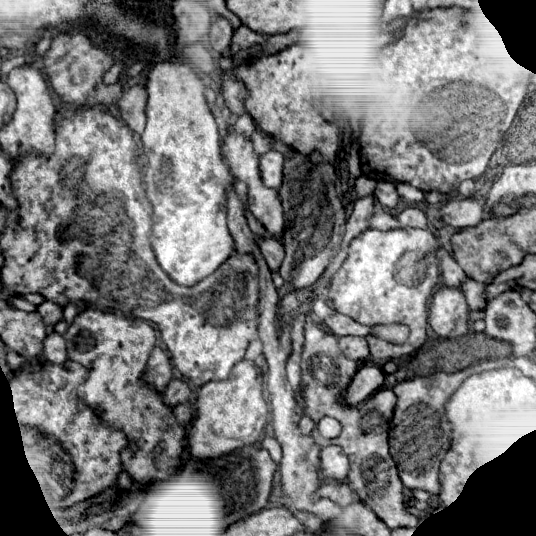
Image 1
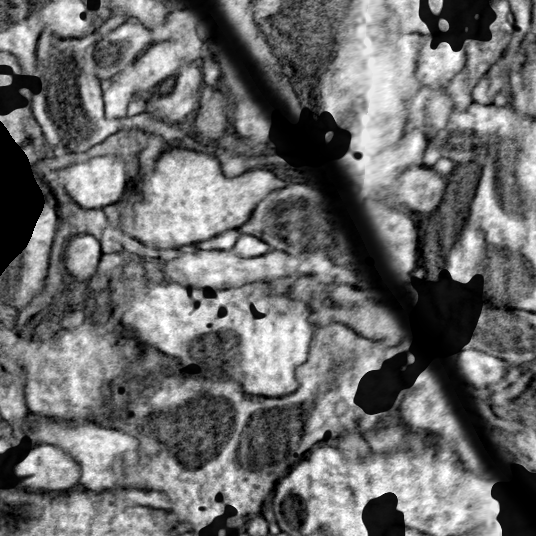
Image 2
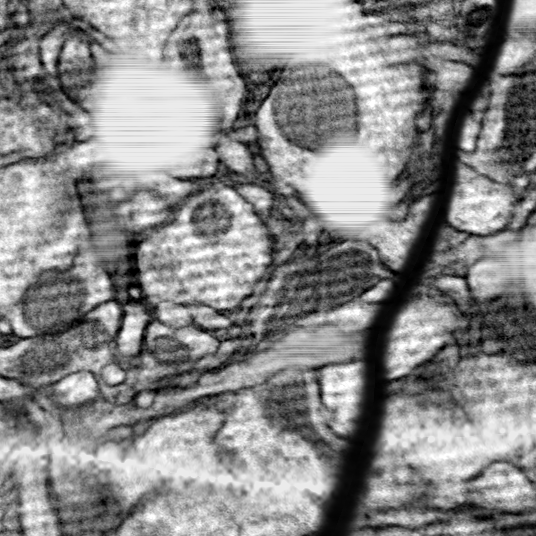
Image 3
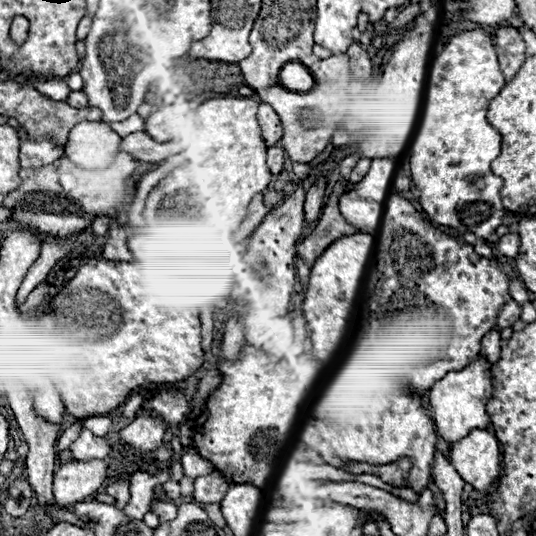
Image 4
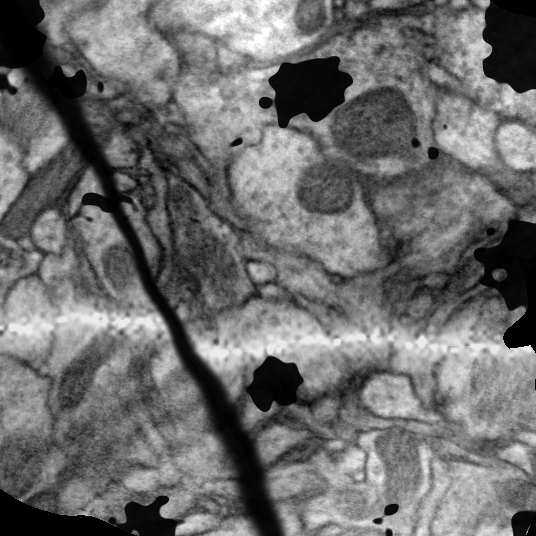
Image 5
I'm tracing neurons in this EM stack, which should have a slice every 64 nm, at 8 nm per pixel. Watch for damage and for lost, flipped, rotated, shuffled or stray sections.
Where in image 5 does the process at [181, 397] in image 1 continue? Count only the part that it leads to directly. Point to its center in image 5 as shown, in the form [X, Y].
[203, 49]

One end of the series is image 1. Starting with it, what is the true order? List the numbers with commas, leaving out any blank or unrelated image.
1, 3, 2, 5, 4

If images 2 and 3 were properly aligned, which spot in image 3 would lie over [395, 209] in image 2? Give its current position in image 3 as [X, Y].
[154, 229]

